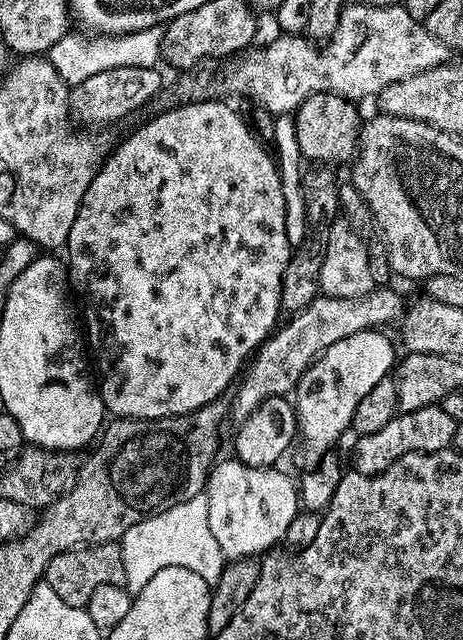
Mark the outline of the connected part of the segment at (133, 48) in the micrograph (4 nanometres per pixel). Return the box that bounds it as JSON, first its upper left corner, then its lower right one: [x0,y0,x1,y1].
[48,28,162,86]

